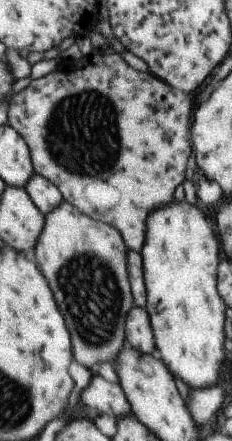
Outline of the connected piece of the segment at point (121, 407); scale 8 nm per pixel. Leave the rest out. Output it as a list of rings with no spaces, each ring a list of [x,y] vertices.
[[[94,373],[91,384],[84,390],[82,400],[86,406],[92,406],[98,413],[122,416],[131,410],[131,404],[120,383],[113,383]]]

